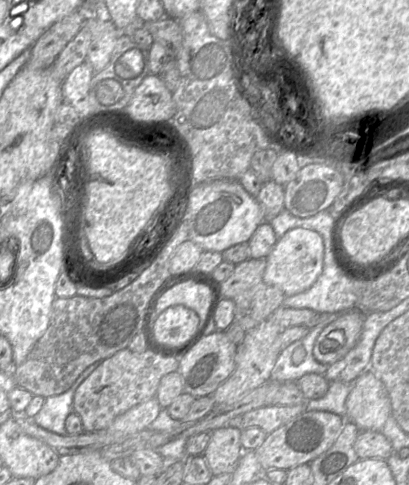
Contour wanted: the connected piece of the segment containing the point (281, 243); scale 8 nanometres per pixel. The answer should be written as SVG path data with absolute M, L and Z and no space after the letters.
M297 227L287 231L279 238L266 258L263 274L266 284L278 287L285 296L292 296L308 290L321 275L324 262L324 242L314 230Z

